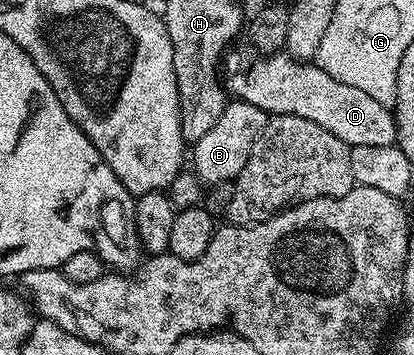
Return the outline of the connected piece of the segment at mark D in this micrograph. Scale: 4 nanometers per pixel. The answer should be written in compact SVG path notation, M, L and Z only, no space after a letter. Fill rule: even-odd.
M286 52L258 57L225 78L228 95L261 108L269 116L296 114L301 116L301 120L313 120L313 124L329 128L337 140L349 147L396 145L394 113L373 100L373 96L361 92L361 88L341 84L341 80L333 80L333 76L329 76L329 72L322 70L314 61L293 58Z

